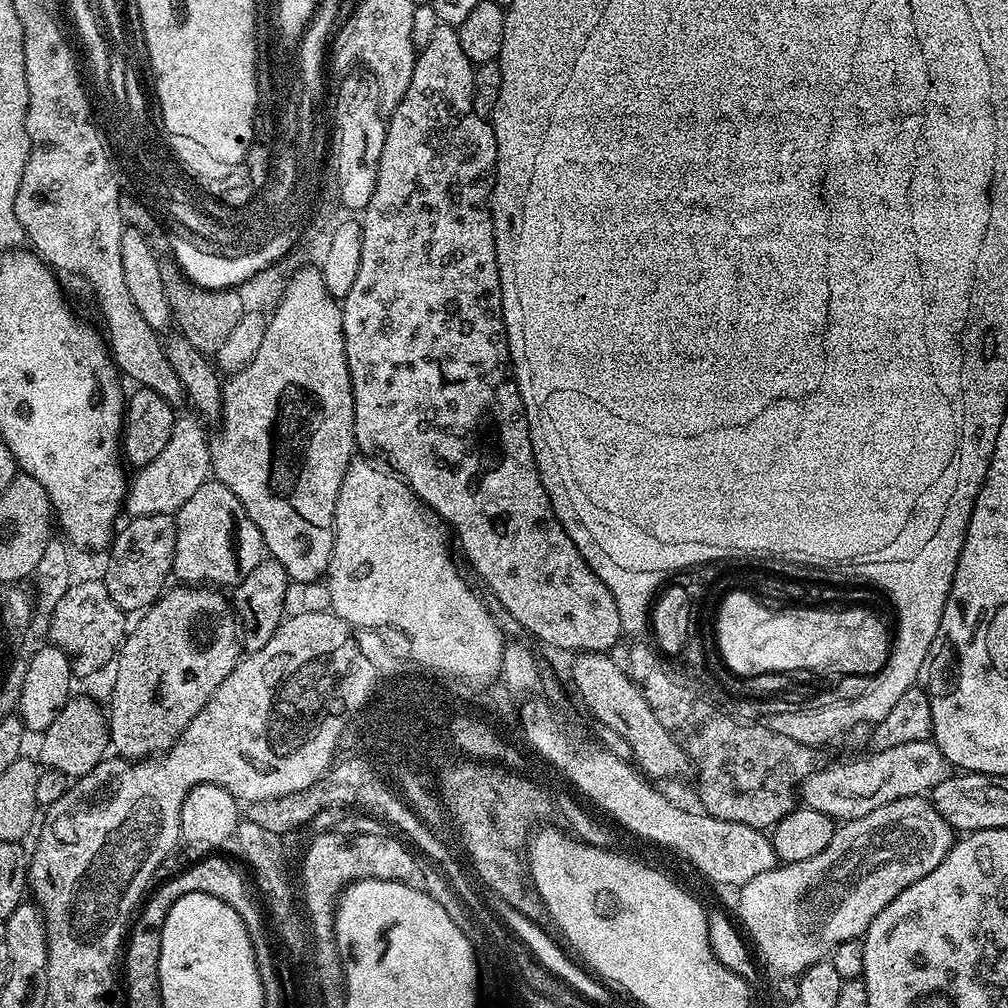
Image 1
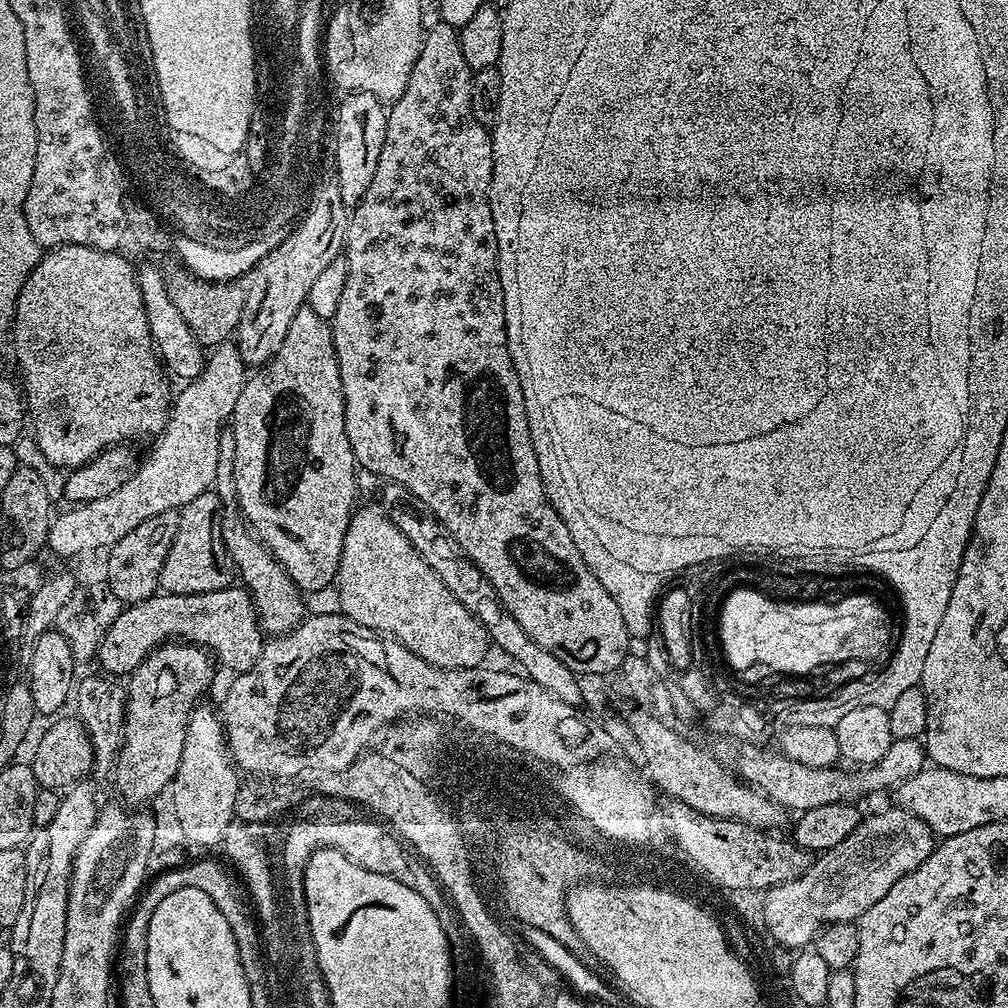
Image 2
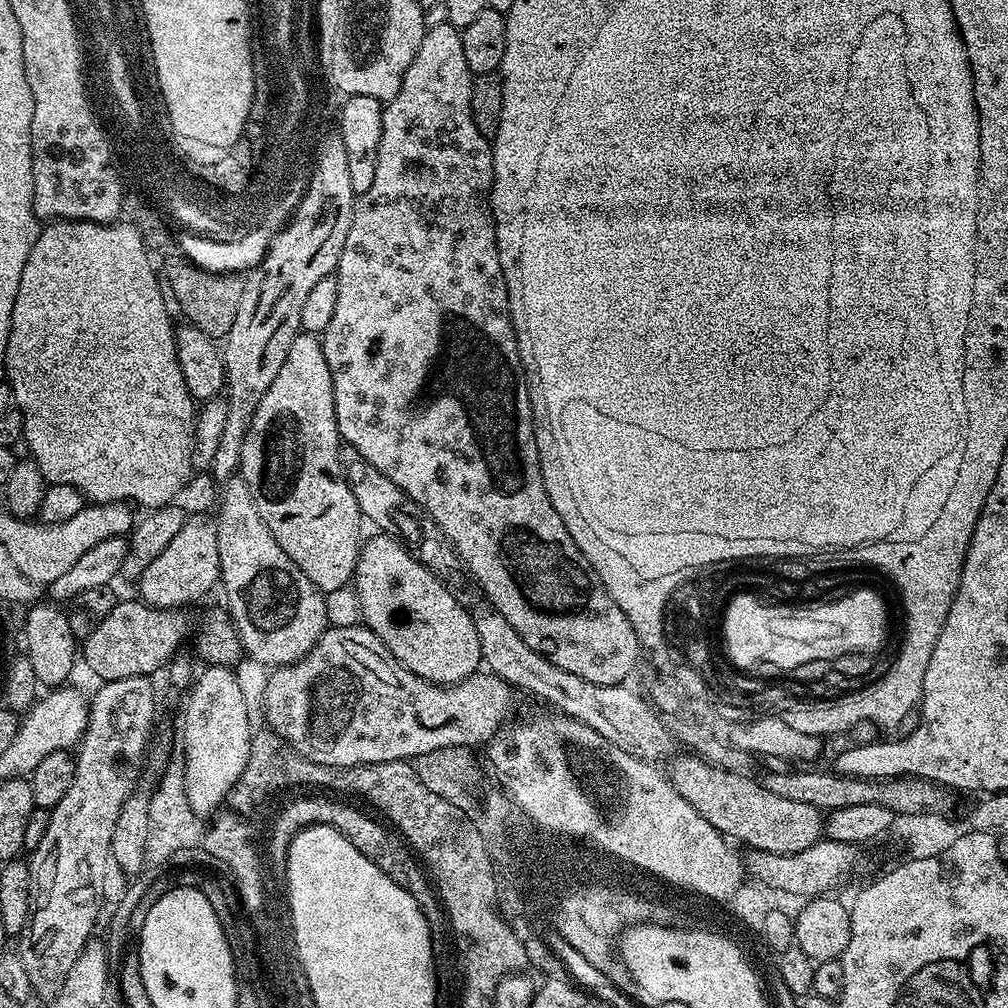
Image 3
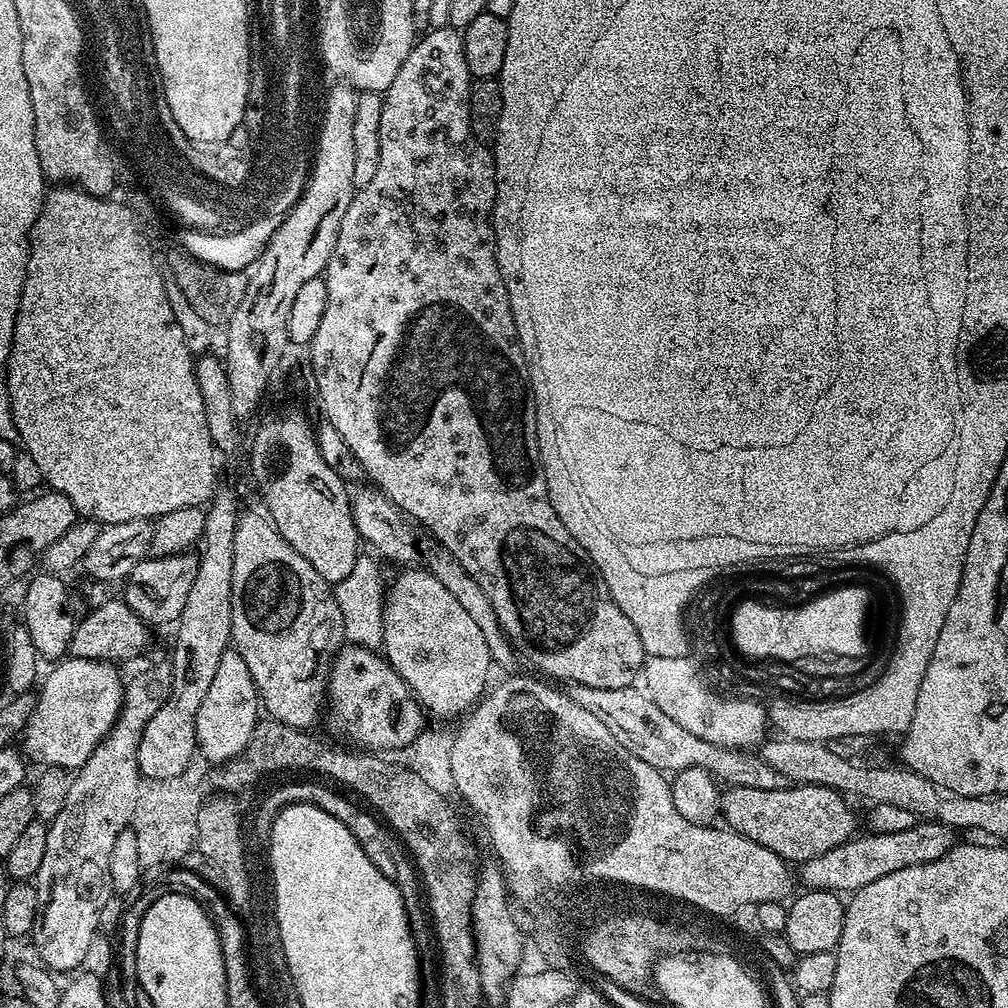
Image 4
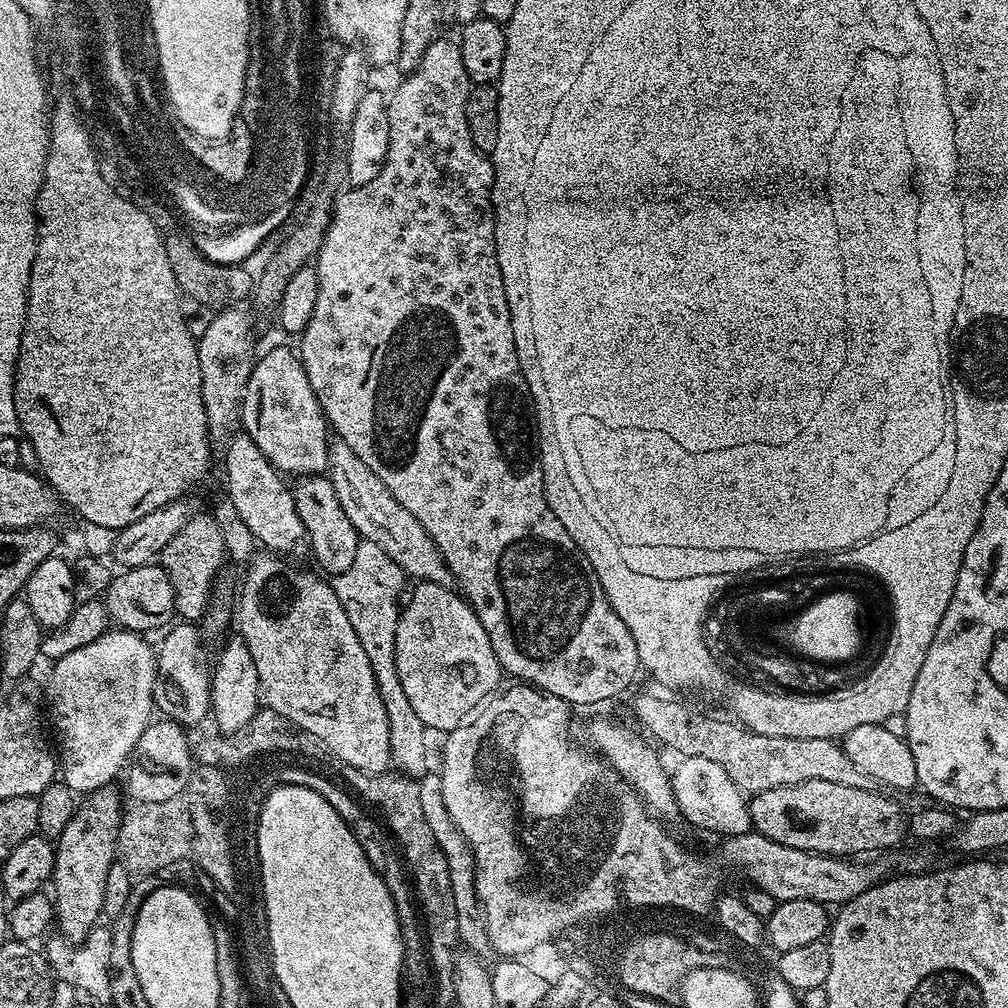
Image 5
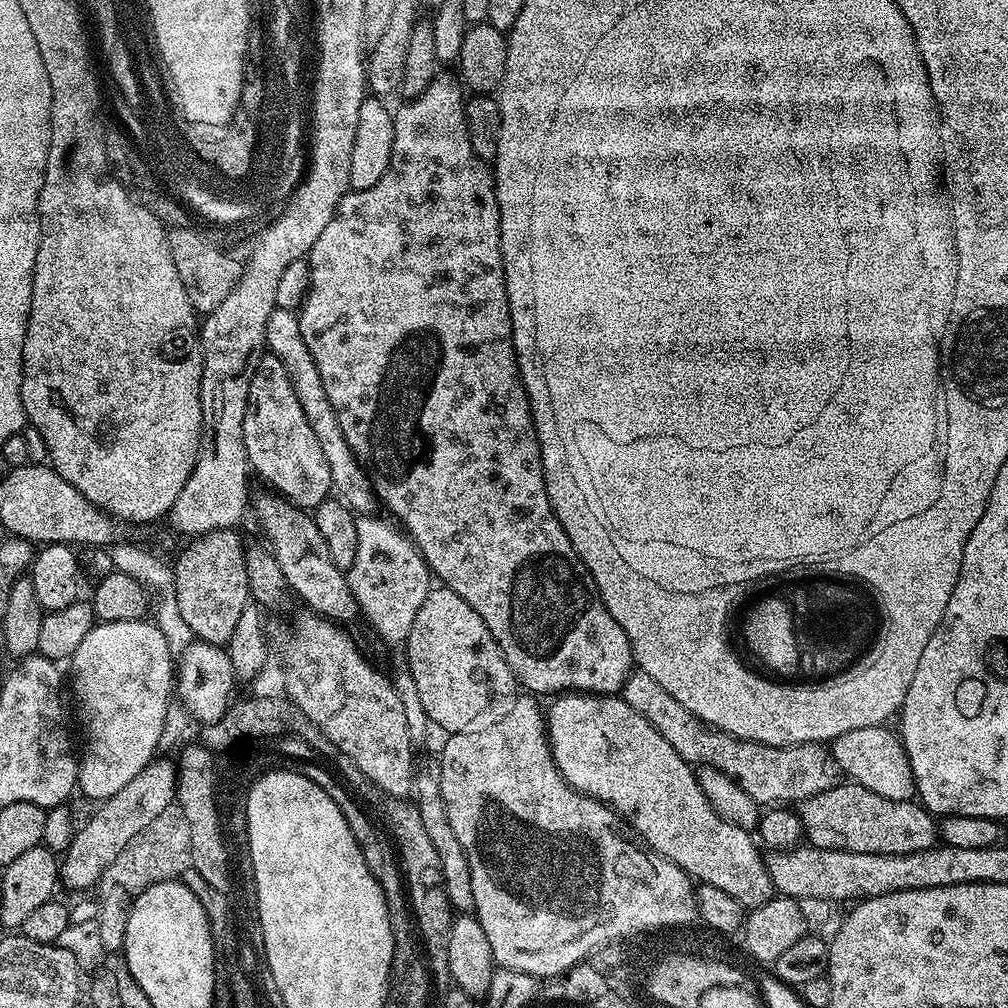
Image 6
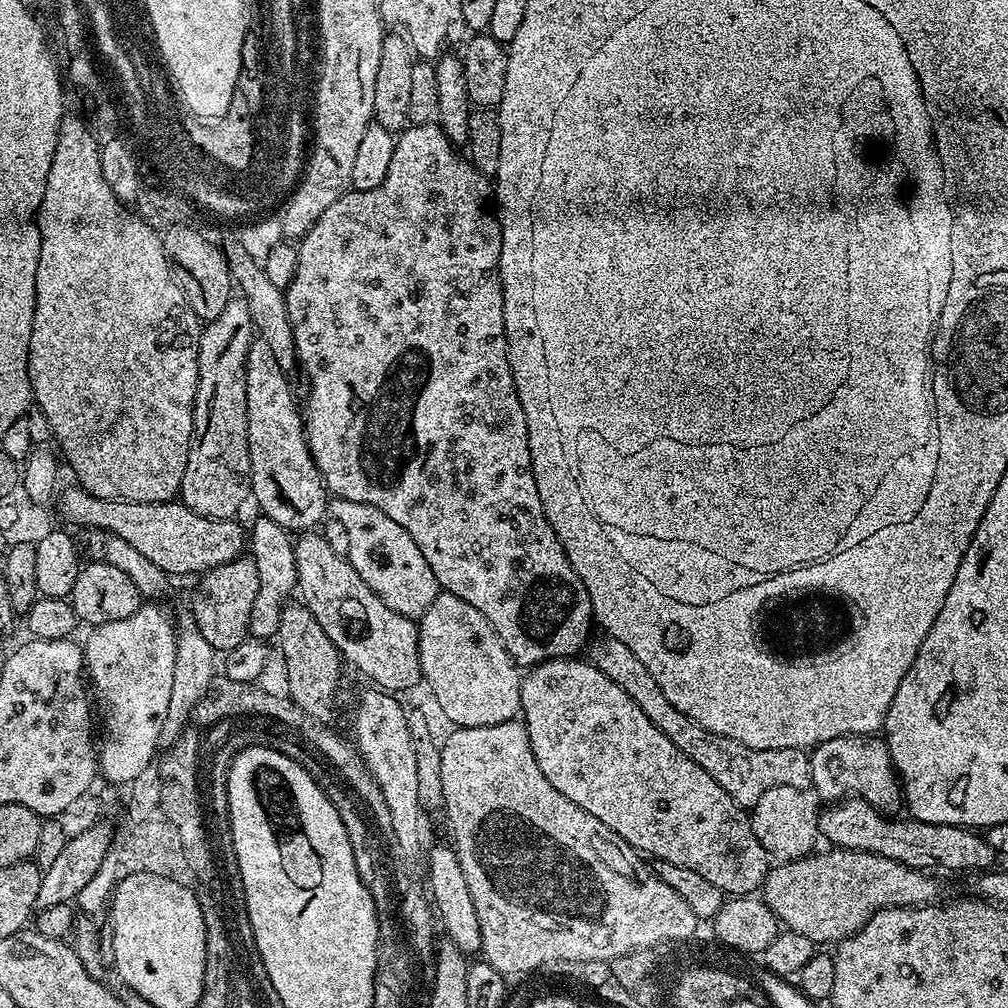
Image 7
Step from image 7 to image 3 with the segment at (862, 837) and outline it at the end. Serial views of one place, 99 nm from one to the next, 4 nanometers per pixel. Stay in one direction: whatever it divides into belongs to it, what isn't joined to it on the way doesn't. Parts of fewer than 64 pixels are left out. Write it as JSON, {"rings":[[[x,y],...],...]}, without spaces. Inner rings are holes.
{"rings":[[[695,754],[686,755],[677,755],[666,775],[674,790],[678,790],[678,794],[682,794],[682,798],[686,798],[686,802],[690,802],[690,806],[694,806],[694,810],[698,810],[698,814],[723,836],[733,841],[741,840],[757,852],[772,854],[798,854],[798,850],[814,846],[814,842],[824,836],[825,813],[810,806],[810,802],[782,798],[782,794],[766,790],[759,779],[751,780],[739,771],[718,768]]]}

